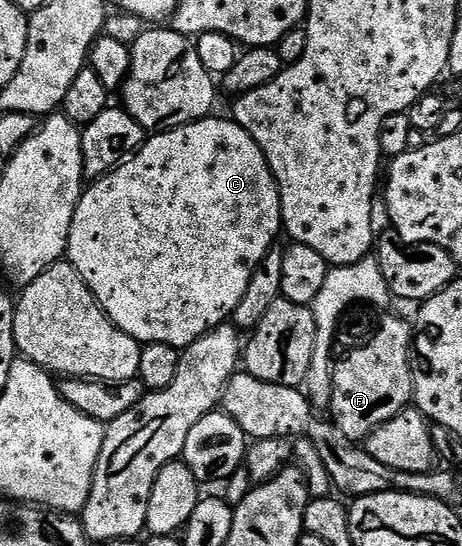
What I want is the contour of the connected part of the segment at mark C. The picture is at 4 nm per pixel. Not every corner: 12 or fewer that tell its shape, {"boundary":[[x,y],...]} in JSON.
{"boundary":[[235,120],[81,193],[67,261],[141,344],[225,325],[282,234]]}

